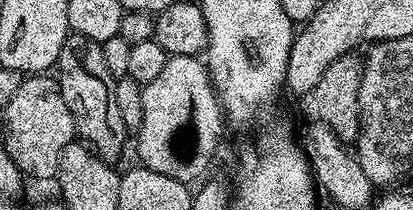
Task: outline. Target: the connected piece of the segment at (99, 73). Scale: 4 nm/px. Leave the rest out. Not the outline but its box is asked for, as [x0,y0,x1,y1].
[55,33,127,164]

